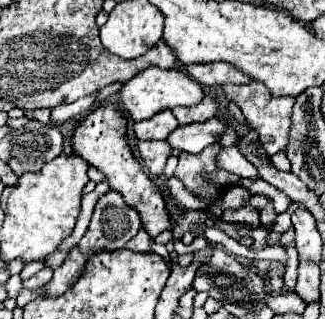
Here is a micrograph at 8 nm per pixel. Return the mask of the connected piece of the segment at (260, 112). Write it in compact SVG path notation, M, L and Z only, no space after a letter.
M250 83L250 85L224 85L222 87L222 93L226 99L234 101L244 117L248 119L250 127L254 131L258 131L260 135L260 141L262 141L262 147L264 151L272 157L274 153L282 151L286 145L288 145L288 131L290 131L290 117L292 117L292 107L294 107L294 97L272 97L268 87L264 83Z

